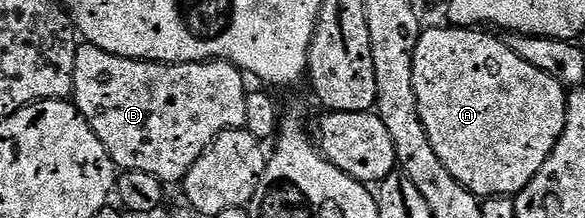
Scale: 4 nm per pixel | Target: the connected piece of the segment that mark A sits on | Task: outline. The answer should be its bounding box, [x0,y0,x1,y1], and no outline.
[413,27,567,198]

